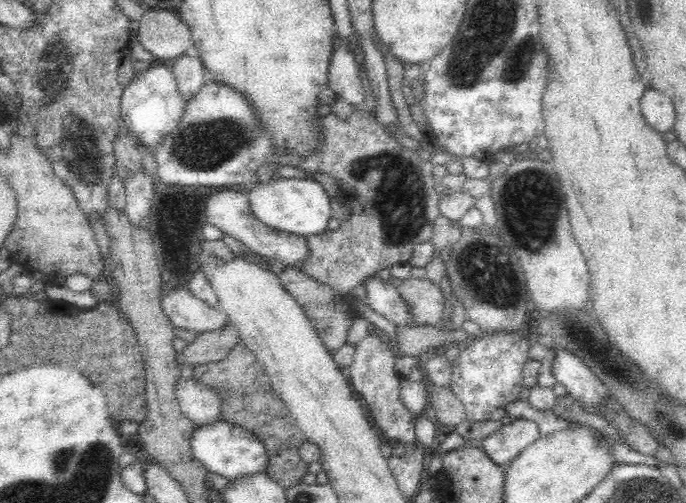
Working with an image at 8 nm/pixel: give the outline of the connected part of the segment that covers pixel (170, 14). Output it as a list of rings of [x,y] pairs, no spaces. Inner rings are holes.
[[[147,8],[140,17],[139,42],[156,56],[157,61],[169,61],[186,52],[191,45],[188,25],[175,9]]]

